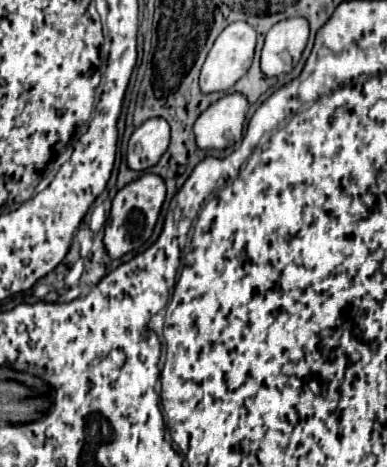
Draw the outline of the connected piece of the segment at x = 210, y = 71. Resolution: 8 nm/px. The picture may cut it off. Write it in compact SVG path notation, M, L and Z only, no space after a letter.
M236 21L230 23L214 41L212 51L206 57L206 63L202 67L200 73L200 91L202 93L226 93L240 77L244 77L252 65L252 57L254 57L254 47L256 47L256 31L244 23L244 21Z

